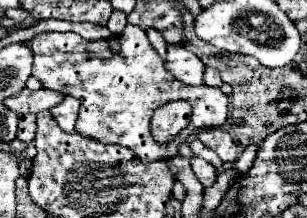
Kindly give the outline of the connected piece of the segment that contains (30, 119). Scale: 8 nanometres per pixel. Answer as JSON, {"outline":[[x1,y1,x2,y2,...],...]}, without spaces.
{"outline":[[23,114,19,116,19,132,17,138,23,142,31,142,35,138,35,116,33,114]]}

